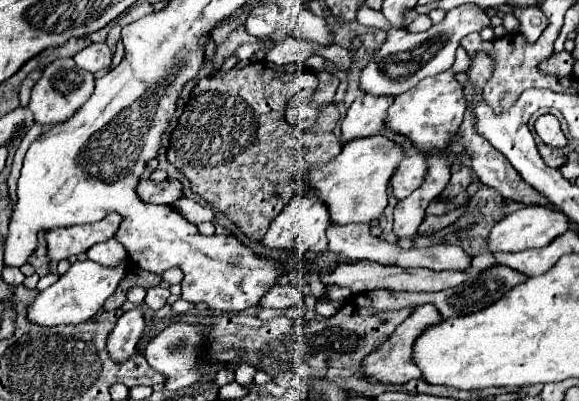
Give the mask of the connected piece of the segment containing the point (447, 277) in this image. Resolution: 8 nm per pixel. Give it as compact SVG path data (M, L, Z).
M481 254L471 260L469 270L445 270L445 272L433 272L429 268L399 268L399 266L381 266L375 262L353 262L353 264L339 264L333 274L323 274L321 282L323 284L339 284L351 288L353 294L369 292L375 288L389 288L389 290L417 290L417 292L437 292L445 288L459 286L463 280L469 276L481 274L481 270L497 266L497 260L491 254Z

